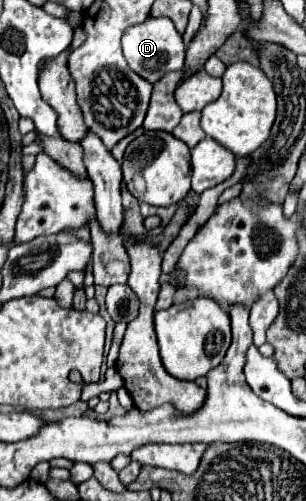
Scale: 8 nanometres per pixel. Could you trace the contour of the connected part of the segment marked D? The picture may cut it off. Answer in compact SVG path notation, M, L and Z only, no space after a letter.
M148 17L144 23L128 27L122 35L122 49L128 65L150 83L158 81L162 75L170 71L182 69L186 55L182 35L176 31L174 23L168 17Z

